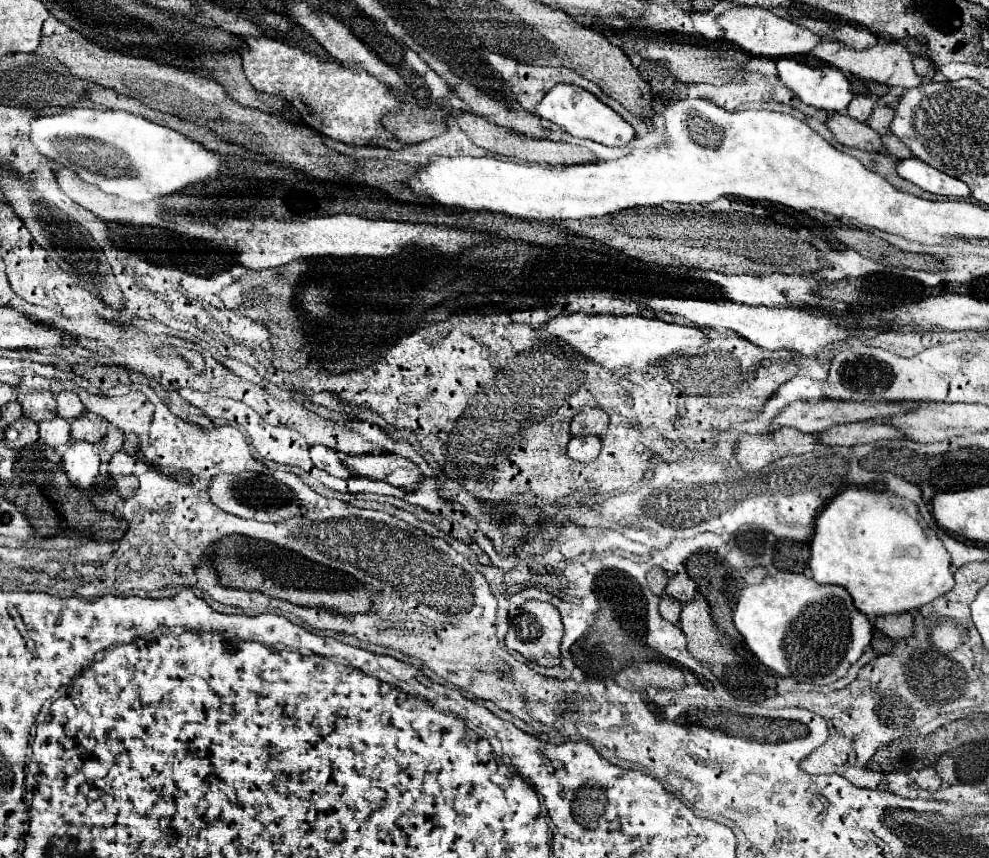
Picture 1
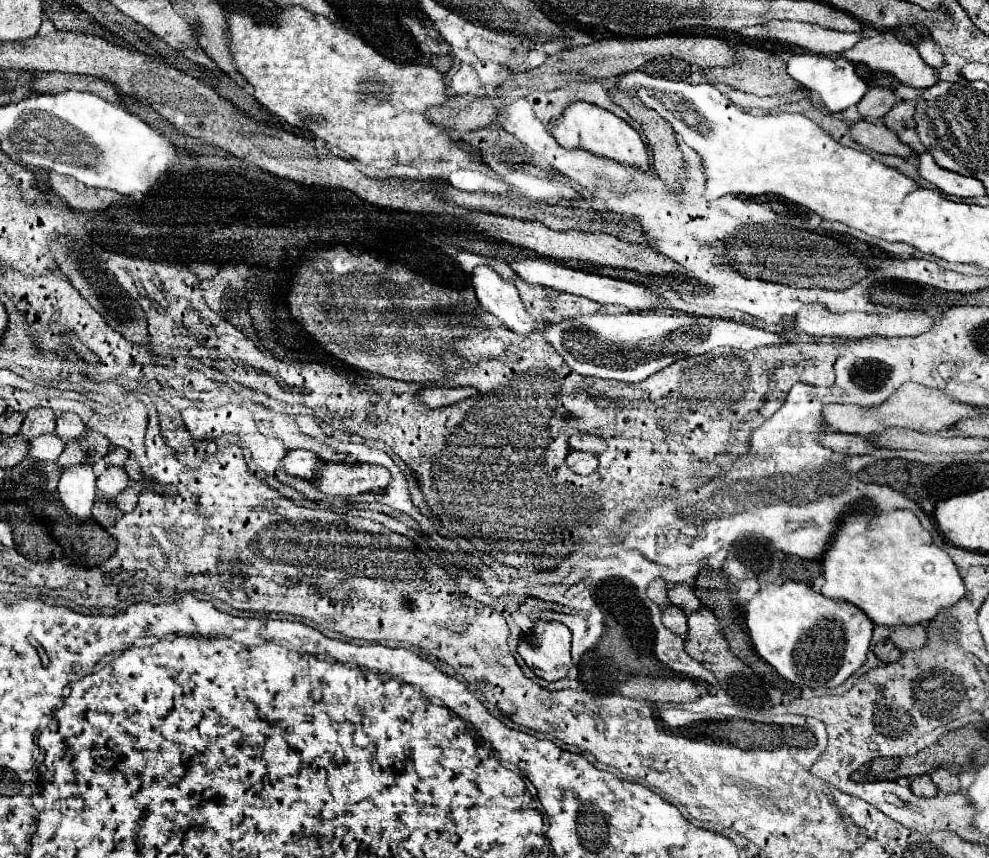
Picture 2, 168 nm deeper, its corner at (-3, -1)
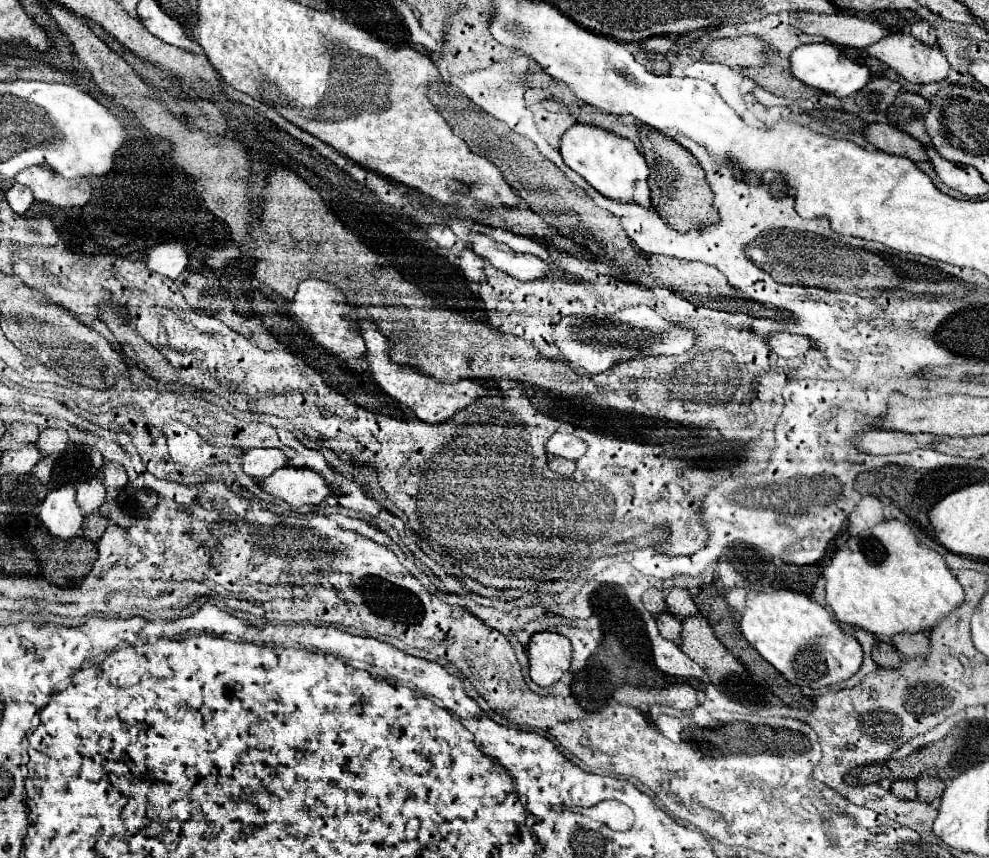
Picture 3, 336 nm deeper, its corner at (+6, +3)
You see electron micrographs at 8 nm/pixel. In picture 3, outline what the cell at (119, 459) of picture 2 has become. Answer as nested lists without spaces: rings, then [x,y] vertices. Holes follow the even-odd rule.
[[[105,462],[101,466],[101,478],[105,482],[107,488],[123,488],[127,484],[127,472],[123,466],[119,464],[111,464],[111,462]]]

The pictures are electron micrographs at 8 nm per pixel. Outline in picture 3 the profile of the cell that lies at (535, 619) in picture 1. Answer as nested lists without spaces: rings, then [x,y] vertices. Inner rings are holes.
[[[537,632],[527,644],[529,676],[539,686],[555,684],[571,662],[571,642],[557,632]]]

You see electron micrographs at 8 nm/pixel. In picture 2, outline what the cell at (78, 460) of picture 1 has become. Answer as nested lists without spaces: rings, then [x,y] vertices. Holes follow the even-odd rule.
[[[86,464],[68,468],[58,482],[58,500],[64,510],[78,522],[92,518],[92,504],[96,502],[96,474]]]

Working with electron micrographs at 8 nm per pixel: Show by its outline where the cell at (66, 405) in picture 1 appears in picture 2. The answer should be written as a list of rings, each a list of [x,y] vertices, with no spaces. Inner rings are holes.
[[[66,412],[58,418],[58,424],[56,424],[56,436],[60,436],[64,442],[70,442],[70,440],[76,440],[84,430],[84,424],[80,420],[80,416],[72,414],[72,412]]]

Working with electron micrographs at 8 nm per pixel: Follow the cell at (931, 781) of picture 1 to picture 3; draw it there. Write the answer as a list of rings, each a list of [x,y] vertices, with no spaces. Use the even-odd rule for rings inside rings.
[[[897,780],[893,782],[891,790],[903,798],[903,800],[915,800],[917,798],[917,786],[915,786],[915,780]]]

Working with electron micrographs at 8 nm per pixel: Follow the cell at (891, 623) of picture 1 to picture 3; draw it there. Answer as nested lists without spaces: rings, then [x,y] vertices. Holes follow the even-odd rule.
[[[923,632],[899,634],[899,636],[893,636],[891,642],[905,656],[919,656],[919,654],[927,654],[929,652],[929,638]]]

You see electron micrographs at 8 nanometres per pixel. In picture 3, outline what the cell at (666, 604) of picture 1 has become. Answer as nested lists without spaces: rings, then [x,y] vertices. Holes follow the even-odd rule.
[[[661,612],[657,616],[657,628],[663,638],[679,644],[679,634],[681,634],[681,622],[677,616],[671,616],[671,612]]]

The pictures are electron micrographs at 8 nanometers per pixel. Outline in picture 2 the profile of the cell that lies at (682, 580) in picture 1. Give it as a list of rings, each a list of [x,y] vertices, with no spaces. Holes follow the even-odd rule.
[[[676,584],[668,590],[668,598],[674,606],[682,608],[686,614],[692,614],[696,610],[700,610],[700,600],[696,598],[694,590],[688,584]]]

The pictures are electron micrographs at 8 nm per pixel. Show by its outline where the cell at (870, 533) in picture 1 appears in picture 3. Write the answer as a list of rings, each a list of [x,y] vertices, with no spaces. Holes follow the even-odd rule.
[[[883,520],[869,532],[873,534],[861,534],[849,538],[825,562],[823,568],[823,576],[827,582],[825,600],[833,608],[839,622],[863,628],[871,634],[885,634],[885,636],[895,636],[899,632],[925,632],[963,602],[965,596],[963,588],[947,568],[943,556],[921,544],[905,522]]]

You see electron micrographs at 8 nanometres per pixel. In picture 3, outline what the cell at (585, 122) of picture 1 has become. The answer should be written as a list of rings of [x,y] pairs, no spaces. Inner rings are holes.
[[[577,122],[571,128],[567,128],[559,144],[561,144],[559,150],[561,150],[563,162],[571,170],[575,170],[579,176],[583,176],[603,196],[651,206],[649,186],[647,186],[649,168],[645,164],[645,158],[641,156],[641,152],[635,148],[631,140],[623,136],[615,136],[615,132],[607,132],[593,124]]]

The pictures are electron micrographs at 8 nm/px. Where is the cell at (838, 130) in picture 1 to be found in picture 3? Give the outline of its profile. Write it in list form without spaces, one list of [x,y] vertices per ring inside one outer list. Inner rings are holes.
[[[867,124],[867,132],[863,132],[863,136],[877,148],[883,150],[887,154],[895,154],[895,156],[905,156],[913,162],[919,160],[927,160],[923,144],[919,144],[915,138],[907,136],[905,132],[899,132],[897,128],[889,126],[889,124]]]

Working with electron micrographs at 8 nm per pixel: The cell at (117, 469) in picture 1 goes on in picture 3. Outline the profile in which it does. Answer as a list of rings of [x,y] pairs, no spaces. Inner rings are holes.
[[[99,476],[85,480],[83,484],[77,486],[77,504],[81,506],[83,514],[97,512],[105,496],[107,496],[107,490],[103,488],[103,480],[99,480]]]

